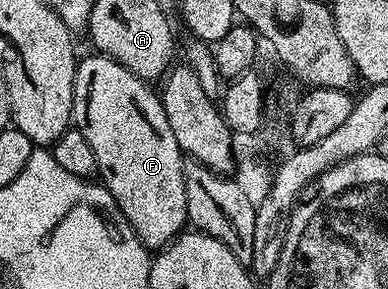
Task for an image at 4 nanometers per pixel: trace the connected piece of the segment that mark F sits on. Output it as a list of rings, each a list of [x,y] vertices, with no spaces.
[[[92,56],[96,57],[88,57],[85,61],[83,58],[76,67],[72,120],[75,128],[82,131],[86,143],[90,143],[90,151],[94,151],[96,160],[96,173],[110,195],[114,195],[114,203],[118,203],[122,215],[126,215],[145,249],[159,251],[185,232],[189,224],[184,182],[185,154],[178,147],[178,139],[174,139],[174,131],[170,131],[159,92],[155,88],[152,90],[149,82],[122,67],[122,63],[113,57]]]

